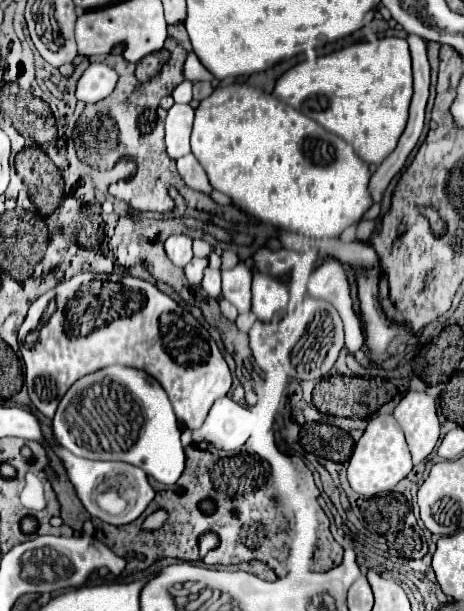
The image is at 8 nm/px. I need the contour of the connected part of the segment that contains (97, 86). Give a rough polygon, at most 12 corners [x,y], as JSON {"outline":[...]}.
{"outline":[[90,64],[78,82],[84,104],[112,94],[118,76],[106,64]]}

